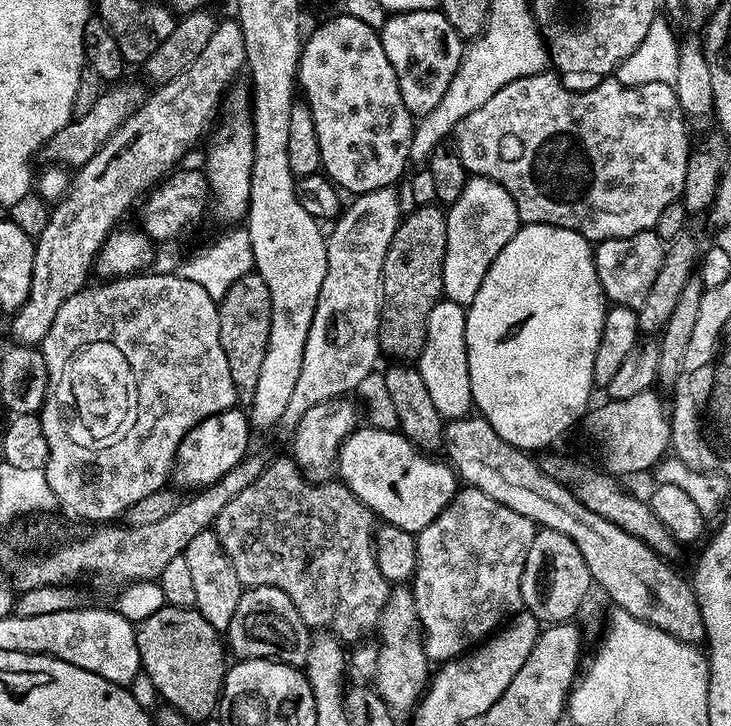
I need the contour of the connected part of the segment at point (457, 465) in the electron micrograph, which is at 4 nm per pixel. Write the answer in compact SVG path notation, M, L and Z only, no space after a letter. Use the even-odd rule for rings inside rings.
M469 414L460 417L459 420L449 420L444 426L443 455L447 463L451 464L458 473L459 479L469 488L482 490L486 498L494 498L494 502L502 502L502 506L510 506L522 518L530 518L536 523L537 529L549 528L558 530L578 546L583 560L586 562L586 570L590 570L593 585L601 588L616 608L626 610L626 614L634 614L634 618L645 620L650 626L678 638L684 644L699 645L704 640L704 623L700 607L696 602L696 595L692 593L692 587L687 579L684 580L671 568L669 561L660 556L650 546L646 546L634 534L626 534L614 522L606 522L594 510L586 510L582 502L564 484L550 478L535 459L531 460L529 453L522 448L516 448L510 442L506 442L490 426L490 422L479 414Z

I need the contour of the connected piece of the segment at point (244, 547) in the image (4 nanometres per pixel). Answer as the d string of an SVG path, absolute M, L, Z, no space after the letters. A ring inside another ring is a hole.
M284 454L277 460L269 459L264 472L223 508L216 519L214 531L244 588L274 586L282 590L290 602L294 602L309 630L331 634L341 642L360 642L377 631L390 591L387 578L382 570L378 570L374 554L377 527L376 513L369 512L366 505L339 479L313 484L303 476L291 455Z

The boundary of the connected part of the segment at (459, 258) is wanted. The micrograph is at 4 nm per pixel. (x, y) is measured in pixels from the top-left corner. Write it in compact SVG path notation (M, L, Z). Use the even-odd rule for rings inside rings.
M485 176L468 178L460 197L447 209L446 258L444 259L444 296L455 304L470 305L486 270L498 258L502 246L514 238L522 226L514 198L498 183Z

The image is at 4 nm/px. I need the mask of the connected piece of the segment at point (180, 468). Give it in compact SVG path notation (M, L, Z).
M233 406L198 422L176 447L176 463L172 469L171 479L177 480L188 490L199 490L213 484L222 474L234 470L238 462L249 455L248 432L250 433L250 416L240 406Z

